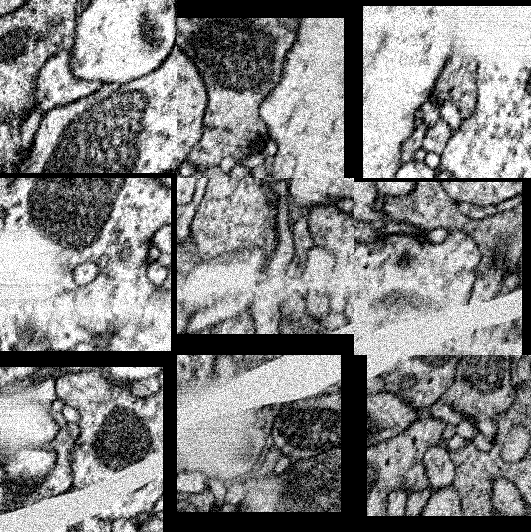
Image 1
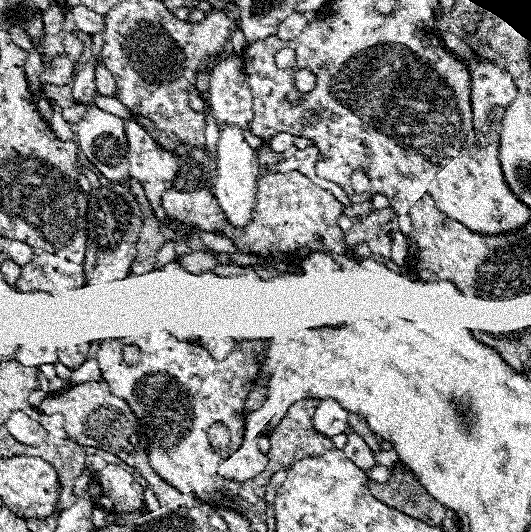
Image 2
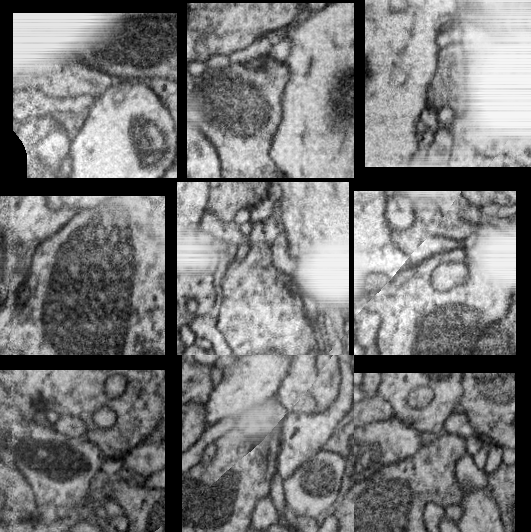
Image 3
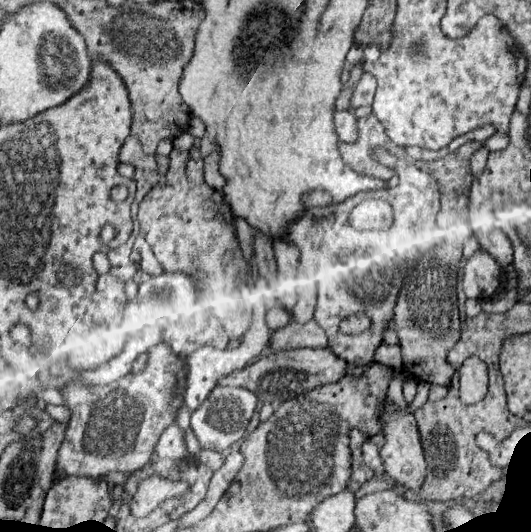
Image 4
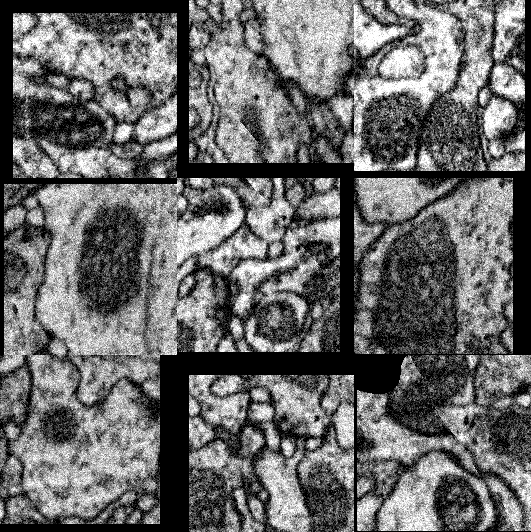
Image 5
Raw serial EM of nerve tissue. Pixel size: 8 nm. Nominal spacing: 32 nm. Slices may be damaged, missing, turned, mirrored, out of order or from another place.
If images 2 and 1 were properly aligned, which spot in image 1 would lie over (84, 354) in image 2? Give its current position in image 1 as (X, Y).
(425, 422)

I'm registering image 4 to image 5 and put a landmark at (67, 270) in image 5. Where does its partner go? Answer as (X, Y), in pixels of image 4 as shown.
(216, 50)

